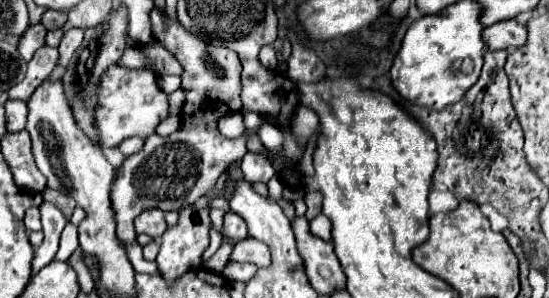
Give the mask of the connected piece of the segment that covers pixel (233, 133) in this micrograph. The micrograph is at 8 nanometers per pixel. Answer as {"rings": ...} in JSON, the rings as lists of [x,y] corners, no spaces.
{"rings":[[[241,112],[230,113],[223,116],[219,120],[218,129],[220,133],[228,139],[241,136],[245,131]]]}

